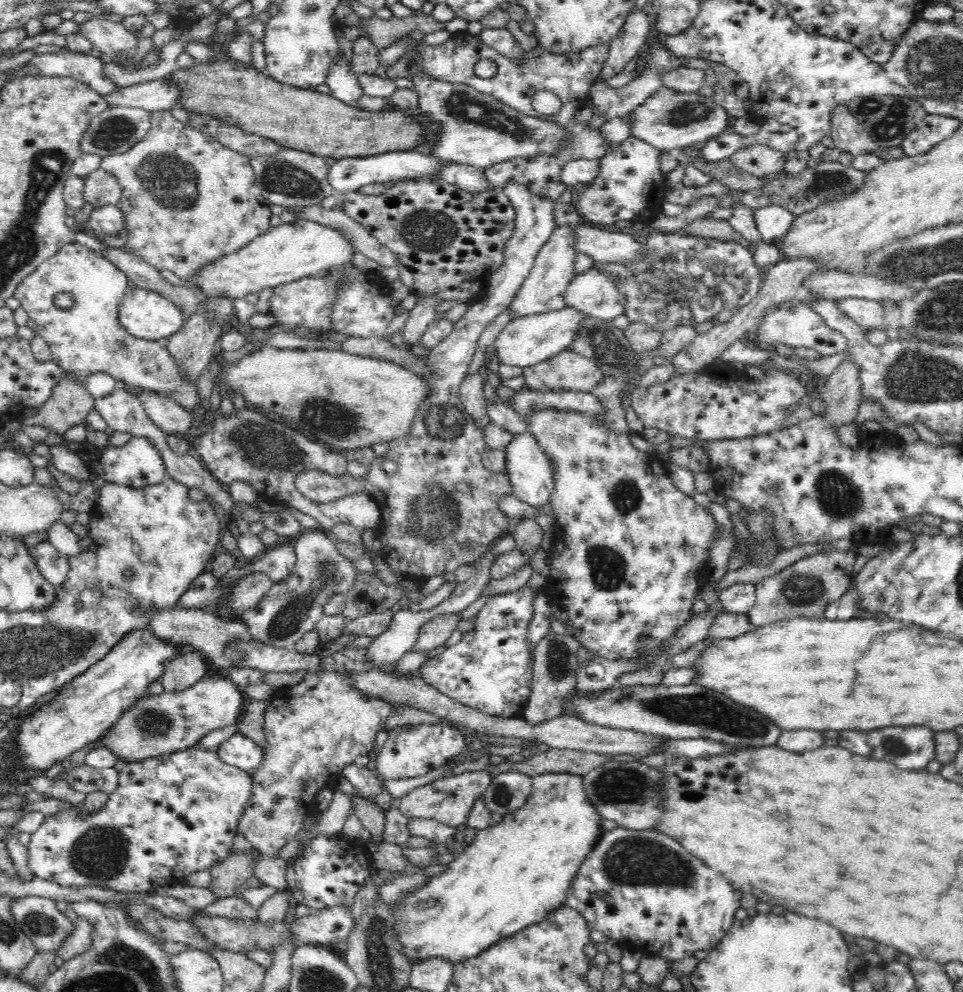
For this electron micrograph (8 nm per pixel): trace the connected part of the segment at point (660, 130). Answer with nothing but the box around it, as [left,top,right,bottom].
[629,85,732,153]

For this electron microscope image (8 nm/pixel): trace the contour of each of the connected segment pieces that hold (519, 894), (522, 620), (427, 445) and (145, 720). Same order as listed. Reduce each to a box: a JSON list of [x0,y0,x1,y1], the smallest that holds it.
[[392,772,604,965],[417,585,537,717],[296,182,555,581],[102,671,244,762]]

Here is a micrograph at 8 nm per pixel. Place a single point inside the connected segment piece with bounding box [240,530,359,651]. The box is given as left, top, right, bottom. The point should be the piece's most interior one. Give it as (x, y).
(288, 610)

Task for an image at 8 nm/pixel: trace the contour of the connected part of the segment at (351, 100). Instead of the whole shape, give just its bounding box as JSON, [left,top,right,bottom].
[324,54,363,107]

